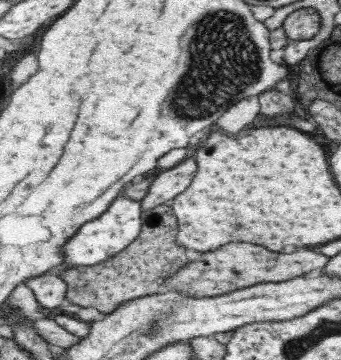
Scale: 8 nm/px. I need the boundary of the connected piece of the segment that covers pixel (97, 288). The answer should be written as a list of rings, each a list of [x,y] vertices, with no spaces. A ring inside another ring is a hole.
[[[168,203],[142,211],[140,222],[138,236],[123,248],[122,252],[104,260],[103,263],[55,270],[55,273],[65,282],[65,298],[68,302],[82,308],[96,308],[98,312],[106,315],[129,300],[153,295],[166,278],[174,276],[179,268],[186,264],[185,248],[175,242],[177,220],[174,220]]]

